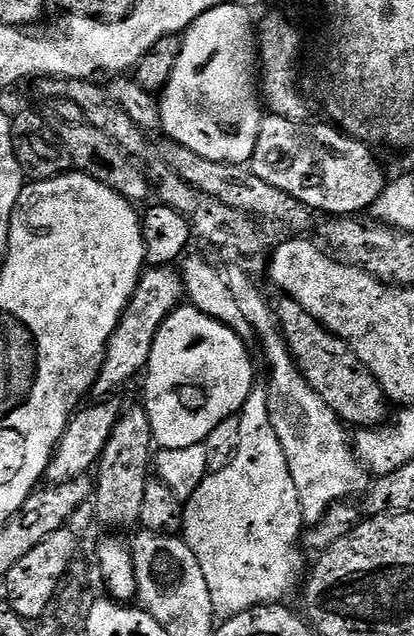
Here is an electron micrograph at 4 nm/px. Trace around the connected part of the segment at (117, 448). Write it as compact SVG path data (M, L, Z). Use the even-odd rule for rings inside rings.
M141 405L125 411L96 467L98 518L106 526L134 526L143 521L146 485L152 479L152 459L156 454L154 429Z

